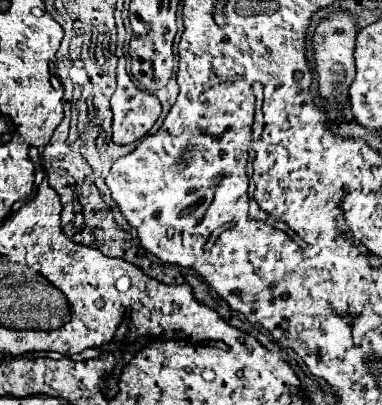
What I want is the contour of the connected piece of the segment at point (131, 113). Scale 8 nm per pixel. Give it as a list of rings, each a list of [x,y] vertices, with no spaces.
[[[122,60],[118,64],[118,88],[110,102],[114,114],[114,144],[132,144],[142,140],[162,112],[156,96],[134,86]]]

